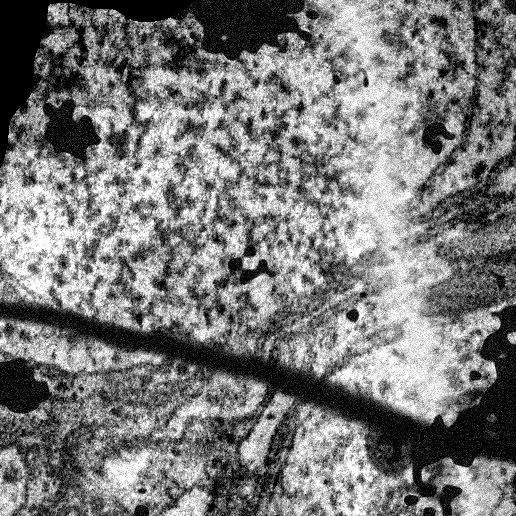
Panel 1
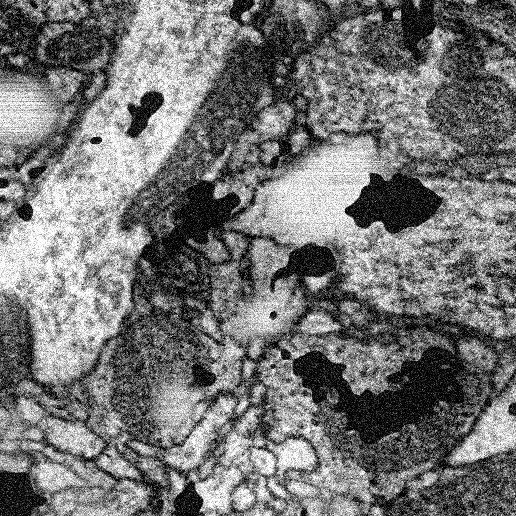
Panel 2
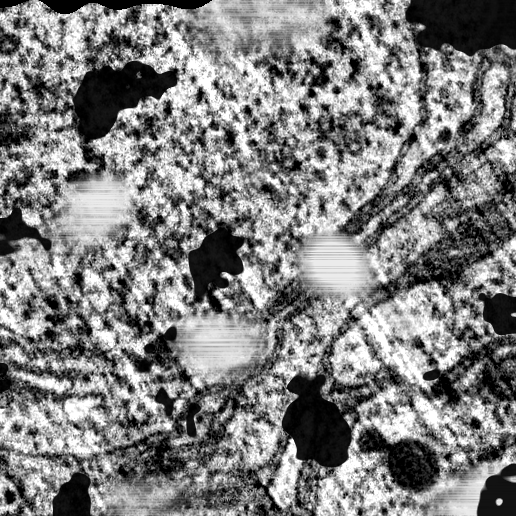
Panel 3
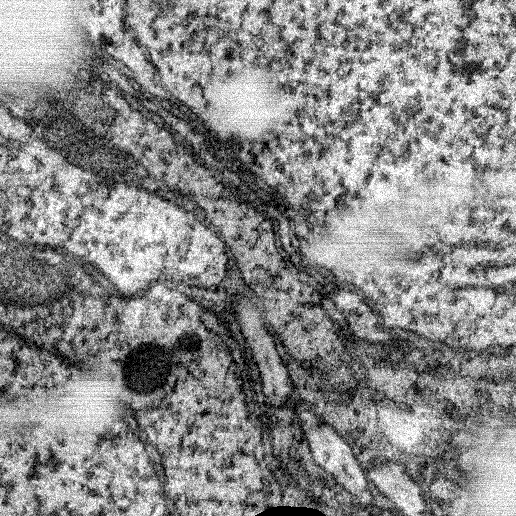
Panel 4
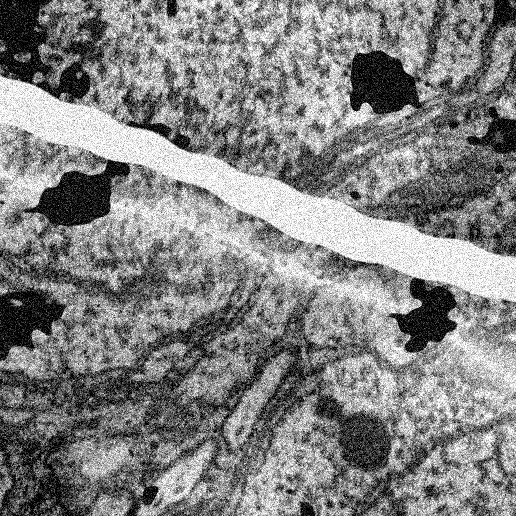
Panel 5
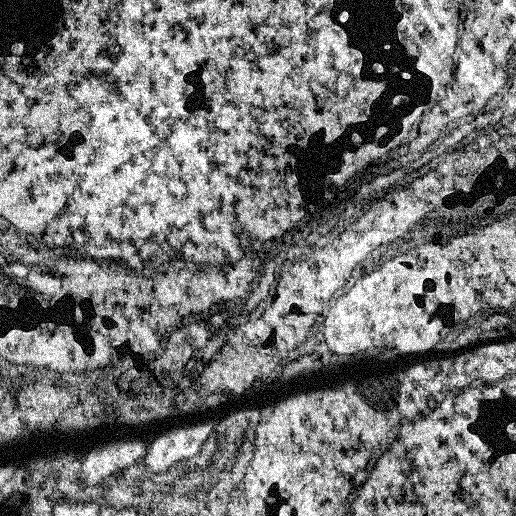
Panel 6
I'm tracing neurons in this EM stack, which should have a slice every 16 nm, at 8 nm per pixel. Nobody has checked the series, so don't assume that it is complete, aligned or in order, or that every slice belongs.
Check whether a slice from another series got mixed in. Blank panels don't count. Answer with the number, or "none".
2

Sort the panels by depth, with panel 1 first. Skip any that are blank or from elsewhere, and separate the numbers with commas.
1, 3, 4, 5, 6

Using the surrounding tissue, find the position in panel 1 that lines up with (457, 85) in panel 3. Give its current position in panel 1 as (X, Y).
(506, 113)

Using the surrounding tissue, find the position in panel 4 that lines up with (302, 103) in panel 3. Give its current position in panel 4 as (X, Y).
(246, 2)

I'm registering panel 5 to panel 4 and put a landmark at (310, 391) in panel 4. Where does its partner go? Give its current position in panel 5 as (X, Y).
(202, 432)

